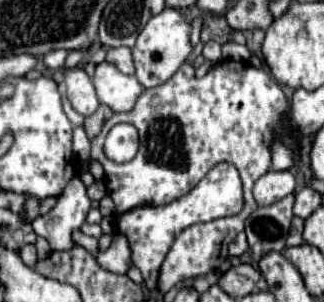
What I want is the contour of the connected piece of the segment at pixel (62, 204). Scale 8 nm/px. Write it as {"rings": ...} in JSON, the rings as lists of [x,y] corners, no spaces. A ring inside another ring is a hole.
{"rings":[[[76,175],[66,185],[54,209],[32,221],[32,229],[36,231],[36,235],[42,235],[52,249],[70,249],[74,245],[72,231],[76,231],[84,223],[88,209],[90,199],[86,186]]]}

